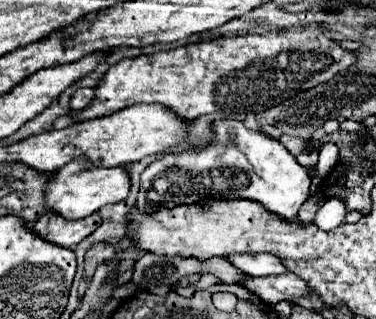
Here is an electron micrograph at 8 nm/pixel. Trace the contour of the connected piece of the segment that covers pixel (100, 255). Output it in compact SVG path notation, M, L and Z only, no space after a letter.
M106 242L94 244L94 246L86 252L86 258L84 258L84 270L86 270L86 276L92 278L96 266L102 264L104 260L110 260L112 256L114 256L114 246L112 246L112 244L106 244Z

